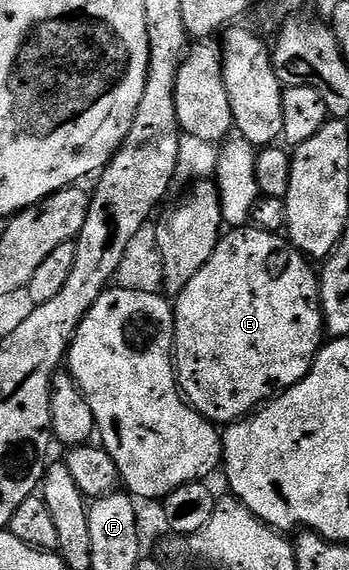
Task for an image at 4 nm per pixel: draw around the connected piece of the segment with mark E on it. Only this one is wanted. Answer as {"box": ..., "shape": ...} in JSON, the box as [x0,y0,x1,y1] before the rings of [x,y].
{"box":[174,224,324,424],"shape":[[[247,224],[241,229],[231,229],[223,233],[222,239],[216,244],[216,252],[208,256],[208,264],[192,276],[188,288],[176,296],[174,307],[174,369],[178,385],[186,399],[194,409],[198,410],[210,422],[229,424],[239,422],[255,409],[274,397],[275,394],[296,385],[312,368],[315,356],[324,345],[324,323],[322,321],[322,293],[318,290],[319,275],[312,267],[311,259],[302,254],[281,233],[263,230],[253,224]]]}

